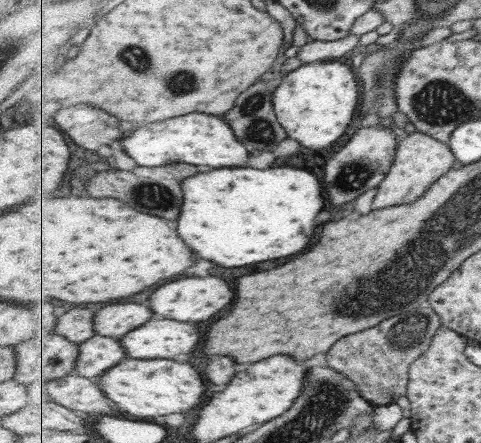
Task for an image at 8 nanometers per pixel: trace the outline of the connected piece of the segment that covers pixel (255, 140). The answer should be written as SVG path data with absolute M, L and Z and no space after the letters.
M261 81L261 84L251 86L239 98L239 104L225 116L227 122L231 124L231 128L235 128L235 134L239 136L239 140L243 140L243 144L247 144L247 148L251 148L251 152L255 152L255 150L259 150L259 152L275 152L275 144L287 140L287 132L279 122L273 100L271 100L276 88L277 82Z

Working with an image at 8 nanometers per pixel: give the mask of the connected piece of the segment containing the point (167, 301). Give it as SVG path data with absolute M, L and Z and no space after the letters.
M197 276L197 278L181 278L157 288L151 294L149 302L151 302L151 310L159 316L167 316L171 320L181 320L181 322L189 322L189 320L203 322L203 320L213 320L217 314L227 310L233 304L233 298L235 292L225 280L217 276L205 276L205 278Z

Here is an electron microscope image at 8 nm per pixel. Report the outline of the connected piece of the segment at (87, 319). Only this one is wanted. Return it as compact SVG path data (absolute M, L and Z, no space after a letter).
M57 308L54 310L53 318L58 322L58 332L61 336L68 338L71 342L83 343L89 338L97 335L95 332L95 312L89 310L89 308L73 308L69 310L67 314L57 314L59 310Z

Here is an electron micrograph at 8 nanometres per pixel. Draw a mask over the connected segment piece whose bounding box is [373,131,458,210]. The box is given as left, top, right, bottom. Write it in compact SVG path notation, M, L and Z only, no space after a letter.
M425 132L410 133L407 138L399 141L395 163L378 186L379 190L373 201L373 210L411 204L415 200L419 200L419 196L423 196L431 184L437 182L441 176L446 175L457 164L455 152L451 150L448 143L435 140L435 137L425 134Z

